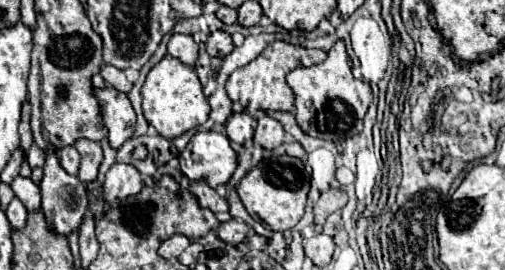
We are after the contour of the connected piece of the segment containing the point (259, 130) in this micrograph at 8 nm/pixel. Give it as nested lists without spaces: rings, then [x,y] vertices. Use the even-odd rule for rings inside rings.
[[[260,114],[258,116],[258,126],[254,132],[254,144],[266,148],[266,150],[274,150],[278,146],[284,144],[284,128],[278,120],[270,118],[268,114]]]

